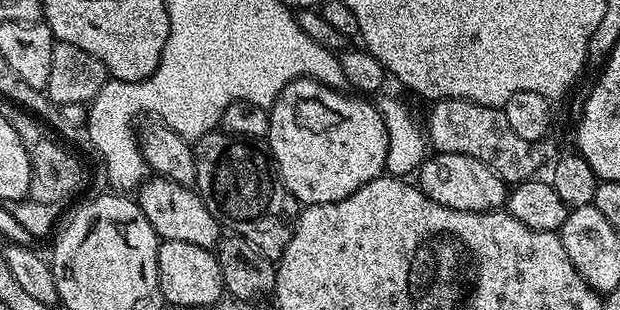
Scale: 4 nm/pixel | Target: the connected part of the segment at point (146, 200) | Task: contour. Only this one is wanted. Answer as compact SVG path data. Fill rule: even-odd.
M155 174L139 185L137 203L145 218L149 218L149 226L153 226L160 241L193 242L193 246L214 249L221 239L220 221L216 213L203 203L194 187L187 187Z

